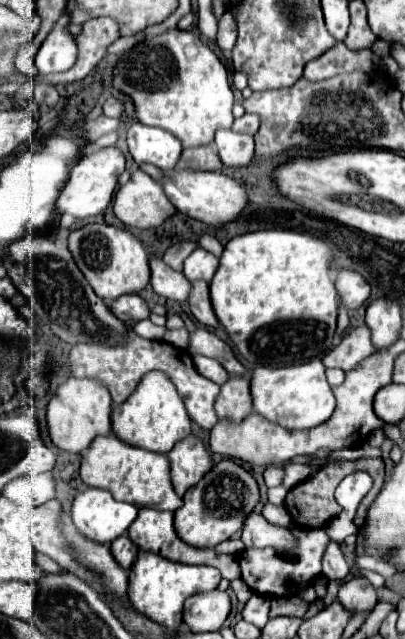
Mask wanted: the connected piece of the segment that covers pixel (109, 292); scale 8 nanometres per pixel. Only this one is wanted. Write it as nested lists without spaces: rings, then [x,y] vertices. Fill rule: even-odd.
[[[86,224],[70,234],[68,248],[88,284],[104,300],[114,300],[122,294],[136,294],[150,282],[150,258],[146,244],[130,230],[108,224]]]

